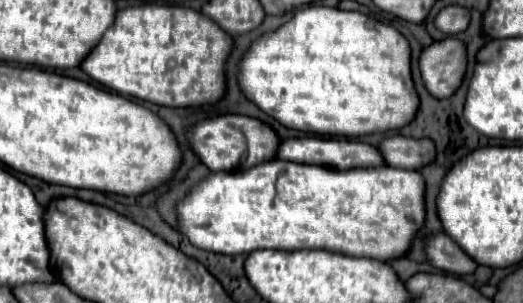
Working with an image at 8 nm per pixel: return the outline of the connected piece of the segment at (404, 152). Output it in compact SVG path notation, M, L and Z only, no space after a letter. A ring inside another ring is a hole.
M388 136L378 142L378 152L388 166L418 170L434 158L434 144L430 140L414 140L406 136Z

